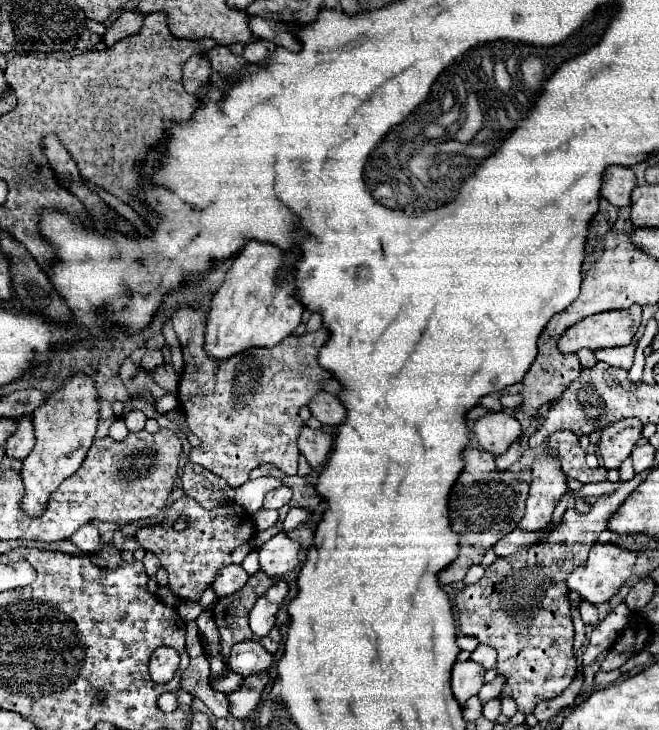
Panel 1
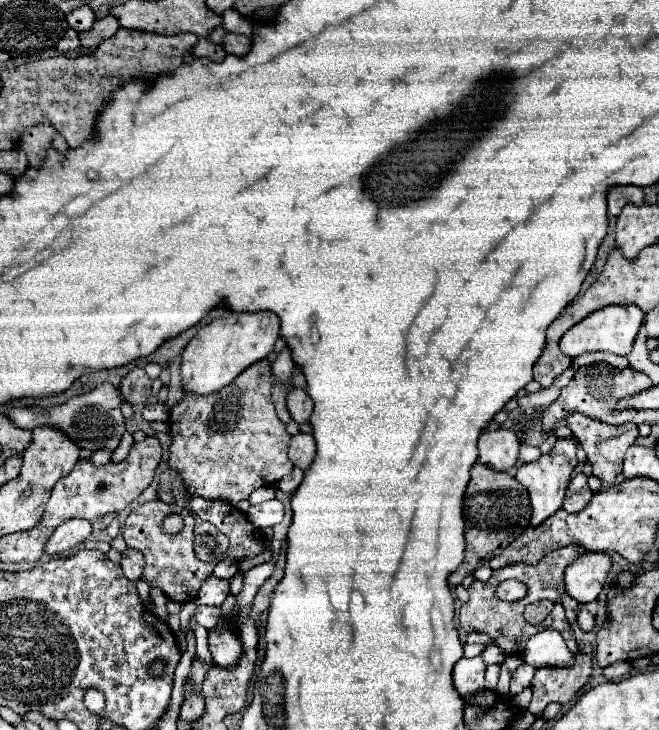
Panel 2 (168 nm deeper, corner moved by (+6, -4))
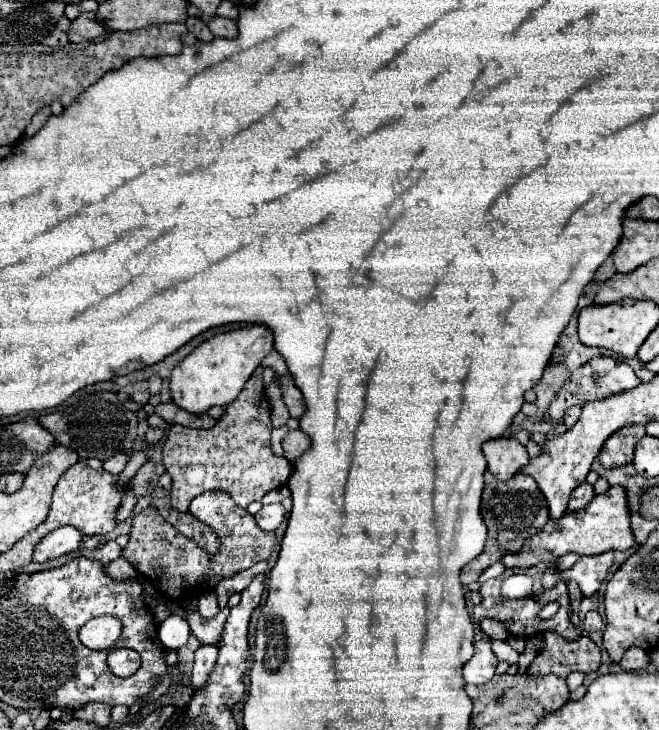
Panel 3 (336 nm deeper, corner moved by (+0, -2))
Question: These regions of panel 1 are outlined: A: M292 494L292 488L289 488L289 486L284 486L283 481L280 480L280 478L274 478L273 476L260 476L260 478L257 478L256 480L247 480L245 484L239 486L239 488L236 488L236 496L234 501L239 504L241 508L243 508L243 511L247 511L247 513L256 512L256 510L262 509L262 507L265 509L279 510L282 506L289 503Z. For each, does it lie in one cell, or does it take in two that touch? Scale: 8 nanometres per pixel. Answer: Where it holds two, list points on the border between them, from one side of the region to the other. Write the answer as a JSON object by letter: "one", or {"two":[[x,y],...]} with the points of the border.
{"A":{"two":[[282,485],[271,489],[264,496],[264,506]]}}

